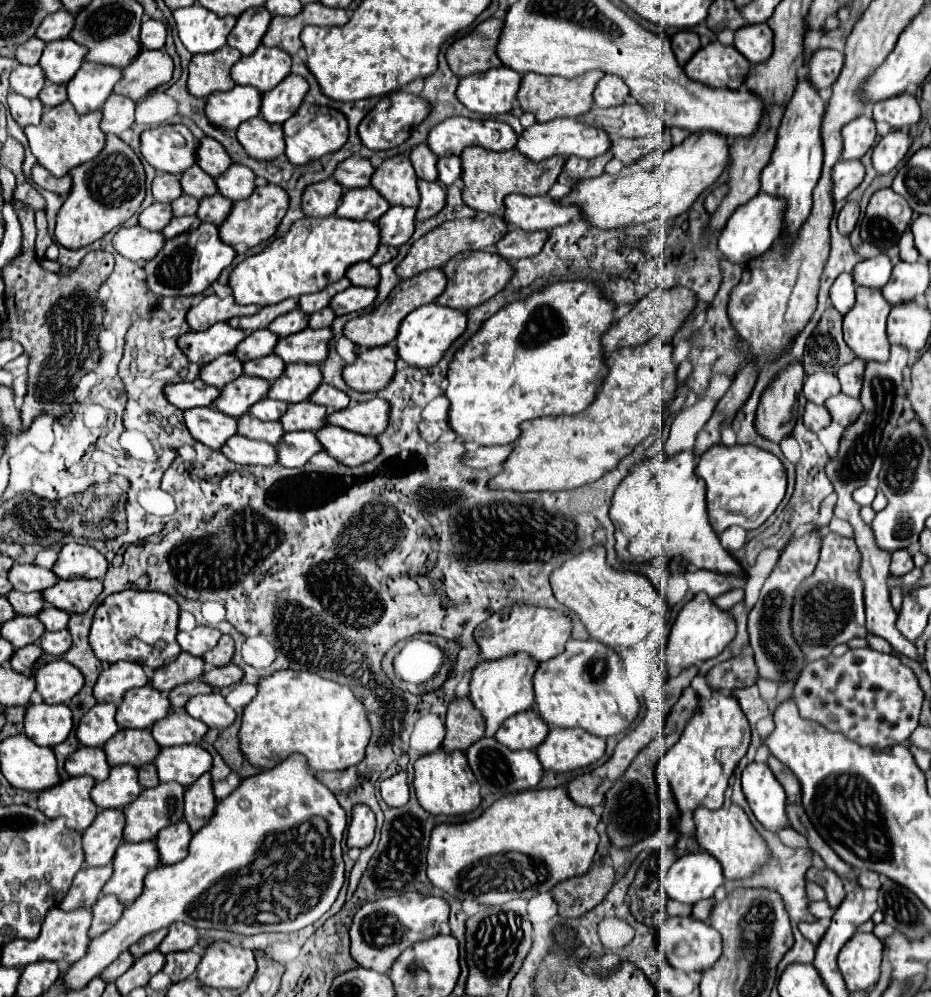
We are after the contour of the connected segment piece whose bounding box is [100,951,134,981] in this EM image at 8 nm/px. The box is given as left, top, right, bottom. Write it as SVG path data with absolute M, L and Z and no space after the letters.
M124 951L124 953L120 953L120 957L116 961L112 961L112 965L108 965L108 969L104 969L104 973L100 973L100 977L104 981L116 981L132 963L134 963L134 957L128 951Z

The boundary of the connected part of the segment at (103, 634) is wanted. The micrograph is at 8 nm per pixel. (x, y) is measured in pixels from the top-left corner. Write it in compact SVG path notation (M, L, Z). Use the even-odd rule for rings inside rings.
M126 589L120 593L108 595L104 603L98 605L88 641L92 651L102 663L132 659L144 667L158 669L172 663L182 651L176 641L176 633L178 633L176 625L178 625L178 605L170 595L158 593L158 591ZM122 627L132 627L130 641L128 641L128 635L122 633Z

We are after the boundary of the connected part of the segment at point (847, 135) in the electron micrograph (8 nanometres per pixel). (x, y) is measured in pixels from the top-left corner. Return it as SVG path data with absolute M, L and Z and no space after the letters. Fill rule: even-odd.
M866 115L852 119L848 125L842 127L842 159L860 159L876 141L876 127L874 121Z

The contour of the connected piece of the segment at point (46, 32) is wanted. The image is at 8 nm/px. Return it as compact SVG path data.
M60 9L52 15L46 15L46 19L42 21L36 37L50 43L50 41L56 41L56 39L66 39L70 35L74 27L74 15L68 13L66 9Z

